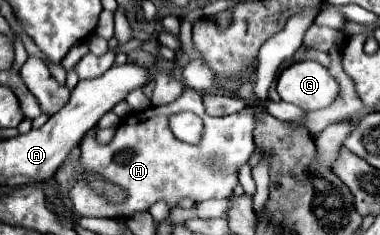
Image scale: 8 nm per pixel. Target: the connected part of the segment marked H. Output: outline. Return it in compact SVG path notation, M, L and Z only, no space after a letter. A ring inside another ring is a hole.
M186 89L180 99L174 103L168 103L164 107L150 107L138 113L130 113L120 127L116 129L116 135L110 143L98 143L96 141L96 127L84 135L80 141L82 147L82 167L88 173L98 173L120 187L128 191L128 199L120 207L112 207L110 203L104 203L90 187L76 185L70 191L70 199L74 205L76 215L80 217L108 217L108 219L128 219L134 213L148 211L156 201L166 201L166 205L178 207L178 203L184 197L190 197L194 203L206 201L206 199L228 199L238 185L238 169L248 163L250 155L254 153L254 119L256 119L256 105L242 109L240 113L232 113L226 117L210 117L204 111L202 95L194 89ZM180 111L192 111L202 121L206 131L202 133L202 139L198 145L188 145L184 141L178 141L170 127L168 117L172 113Z

